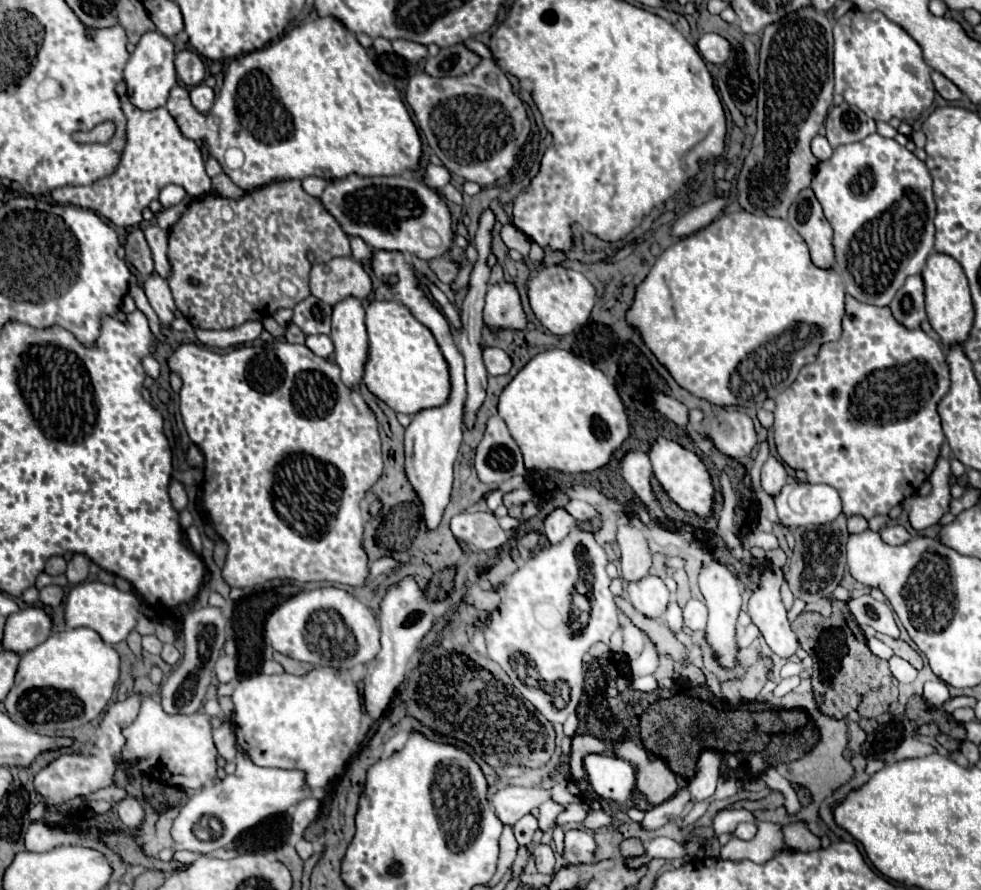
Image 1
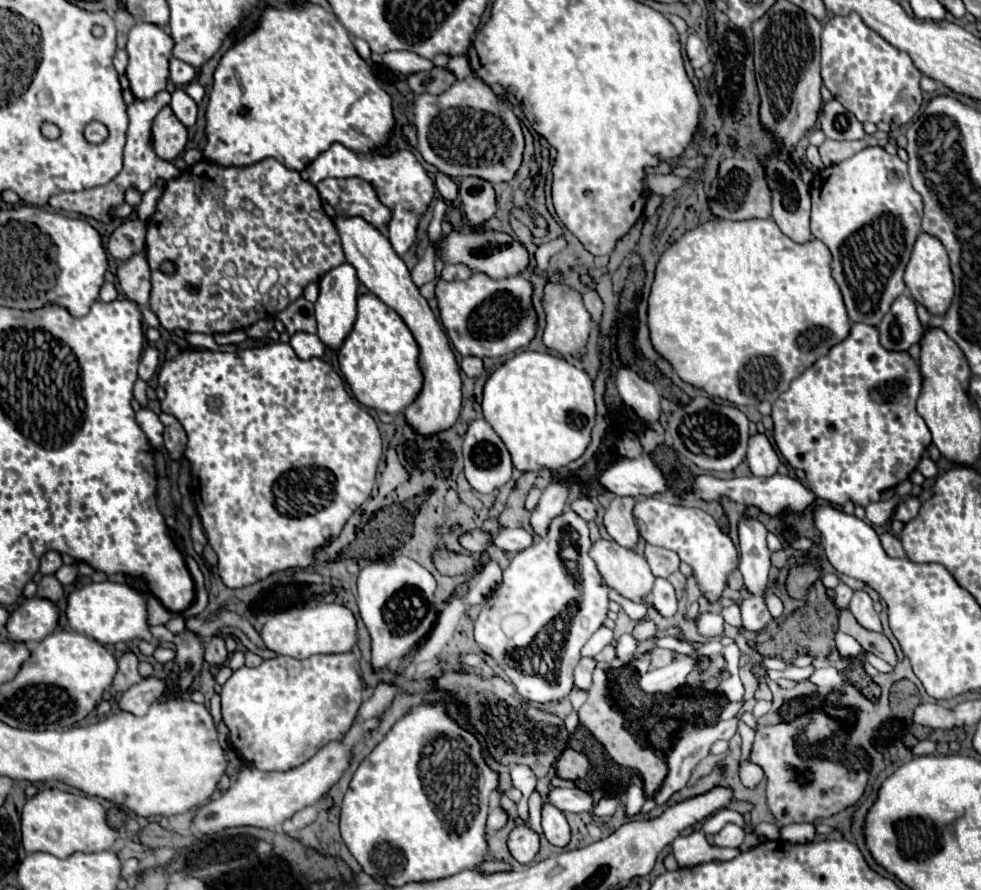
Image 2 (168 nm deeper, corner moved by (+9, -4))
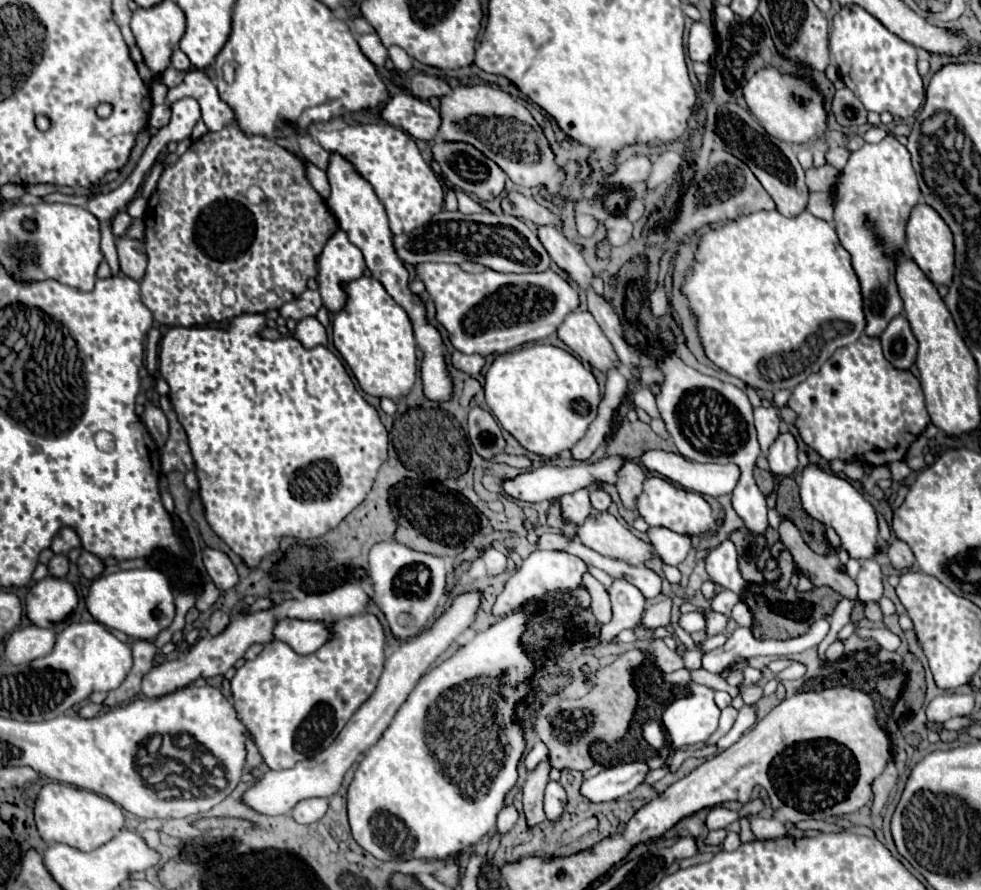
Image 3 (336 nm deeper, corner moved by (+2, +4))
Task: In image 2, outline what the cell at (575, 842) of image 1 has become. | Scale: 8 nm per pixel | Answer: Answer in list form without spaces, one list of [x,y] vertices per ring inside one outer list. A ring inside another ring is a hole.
[[[543,803],[541,827],[551,845],[565,847],[569,843],[569,837],[571,837],[569,823],[567,823],[565,815],[561,811],[557,811],[557,807],[553,807],[551,803]]]

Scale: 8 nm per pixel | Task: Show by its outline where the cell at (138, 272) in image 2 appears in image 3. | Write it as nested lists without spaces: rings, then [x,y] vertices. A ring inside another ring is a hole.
[[[124,235],[116,239],[116,247],[118,247],[122,273],[134,281],[142,281],[148,267],[148,255],[144,243],[140,239],[132,239]]]

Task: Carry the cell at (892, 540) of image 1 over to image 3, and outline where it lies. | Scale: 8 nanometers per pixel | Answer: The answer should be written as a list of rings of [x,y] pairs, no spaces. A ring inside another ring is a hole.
[[[892,539],[888,549],[886,549],[886,553],[888,553],[888,557],[890,557],[890,561],[892,561],[892,565],[896,569],[908,569],[908,567],[914,565],[912,549],[900,539]]]

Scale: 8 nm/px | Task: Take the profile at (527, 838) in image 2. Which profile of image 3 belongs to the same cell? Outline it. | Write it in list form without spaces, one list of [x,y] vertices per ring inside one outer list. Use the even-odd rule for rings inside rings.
[[[542,761],[526,777],[522,803],[524,803],[524,815],[526,815],[528,827],[536,827],[538,823],[542,823],[546,819],[544,809],[542,809],[542,801],[544,801],[544,787],[548,783],[548,773],[550,773],[548,761]]]

